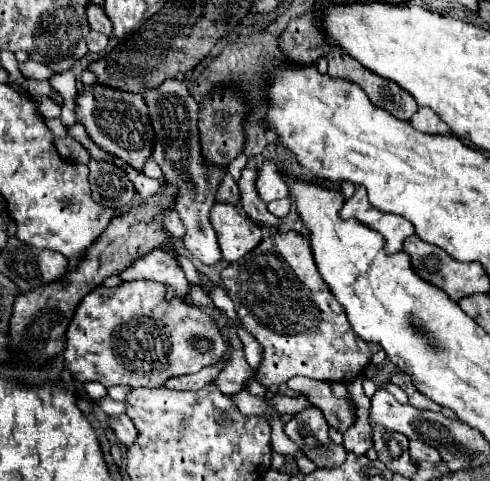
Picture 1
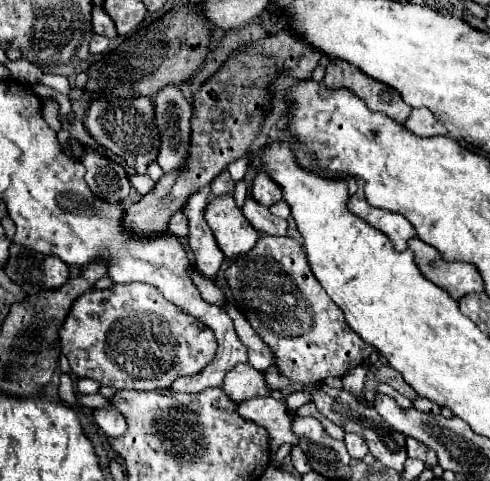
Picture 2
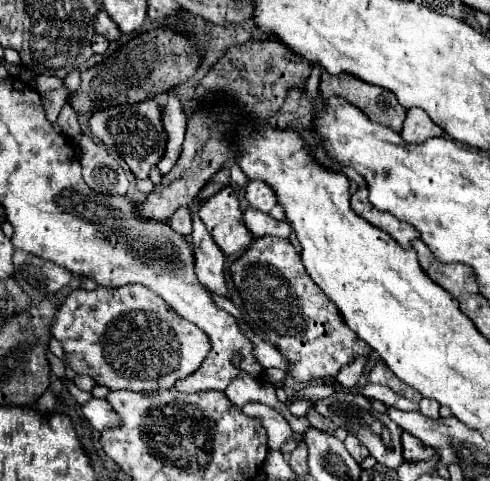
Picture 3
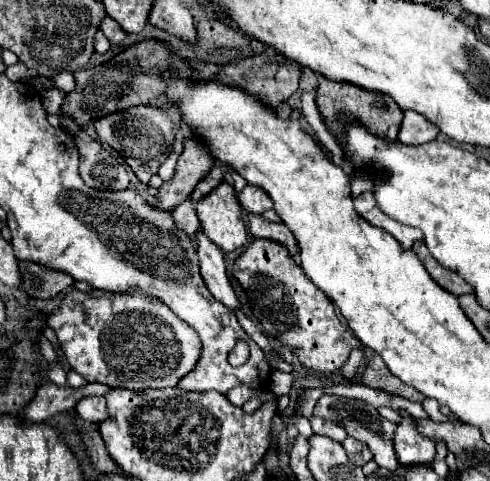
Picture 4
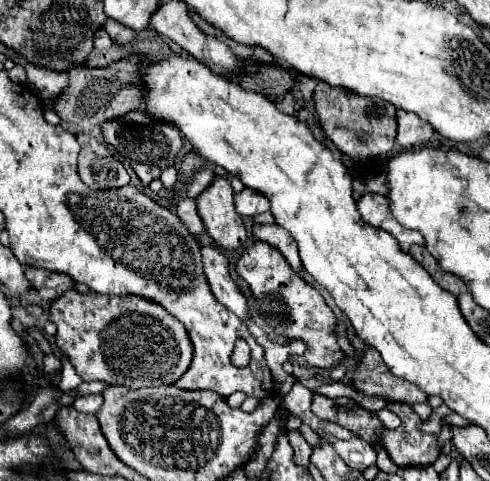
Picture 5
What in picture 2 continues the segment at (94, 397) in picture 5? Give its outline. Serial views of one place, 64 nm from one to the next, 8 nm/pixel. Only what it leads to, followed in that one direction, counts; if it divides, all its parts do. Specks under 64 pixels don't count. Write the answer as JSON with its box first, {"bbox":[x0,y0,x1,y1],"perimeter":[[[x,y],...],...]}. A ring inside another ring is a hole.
{"bbox":[94,408,128,438],"perimeter":[[[100,408],[100,410],[96,410],[94,412],[94,420],[112,438],[124,436],[124,432],[128,428],[124,416],[116,408]]]}

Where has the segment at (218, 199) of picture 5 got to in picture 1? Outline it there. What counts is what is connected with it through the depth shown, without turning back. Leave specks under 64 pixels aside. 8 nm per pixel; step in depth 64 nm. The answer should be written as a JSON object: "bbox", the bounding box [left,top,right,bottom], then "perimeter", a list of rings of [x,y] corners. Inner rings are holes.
{"bbox":[210,202,262,262],"perimeter":[[[216,202],[210,212],[210,222],[216,230],[222,258],[226,262],[236,262],[262,240],[262,228],[242,216],[232,204]]]}

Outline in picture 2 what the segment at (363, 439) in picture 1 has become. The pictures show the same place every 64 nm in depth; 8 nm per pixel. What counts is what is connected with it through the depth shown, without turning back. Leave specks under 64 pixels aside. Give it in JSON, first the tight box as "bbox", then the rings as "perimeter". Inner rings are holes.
{"bbox":[344,432,368,458],"perimeter":[[[348,432],[344,440],[346,440],[346,448],[352,458],[362,458],[364,454],[368,454],[368,444],[364,444],[364,438],[360,434]]]}

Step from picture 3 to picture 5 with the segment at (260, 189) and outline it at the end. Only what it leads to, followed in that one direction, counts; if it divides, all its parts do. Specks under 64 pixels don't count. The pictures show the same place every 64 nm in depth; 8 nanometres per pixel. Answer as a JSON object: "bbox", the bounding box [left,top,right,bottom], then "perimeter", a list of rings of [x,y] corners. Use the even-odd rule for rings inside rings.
{"bbox":[234,188,270,216],"perimeter":[[[244,188],[240,194],[236,194],[234,204],[236,204],[236,210],[246,216],[256,216],[270,210],[270,200],[264,194],[250,188]]]}

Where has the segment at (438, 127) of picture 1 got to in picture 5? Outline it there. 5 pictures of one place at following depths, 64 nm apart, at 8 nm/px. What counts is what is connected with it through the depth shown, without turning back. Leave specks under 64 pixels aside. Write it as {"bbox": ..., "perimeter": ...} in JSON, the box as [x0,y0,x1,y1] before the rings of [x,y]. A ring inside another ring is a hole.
{"bbox":[396,110,434,148],"perimeter":[[[398,110],[396,118],[398,118],[398,138],[396,140],[400,148],[422,146],[434,136],[434,128],[428,122],[420,120],[414,112]]]}

